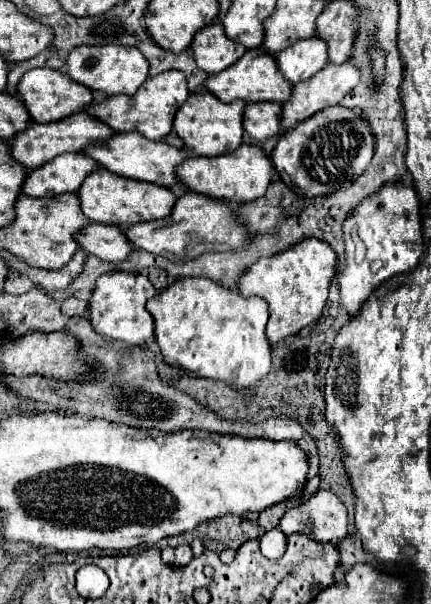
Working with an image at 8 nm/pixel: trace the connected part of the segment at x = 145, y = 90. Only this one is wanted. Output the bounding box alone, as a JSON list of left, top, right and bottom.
[84,71,188,141]

